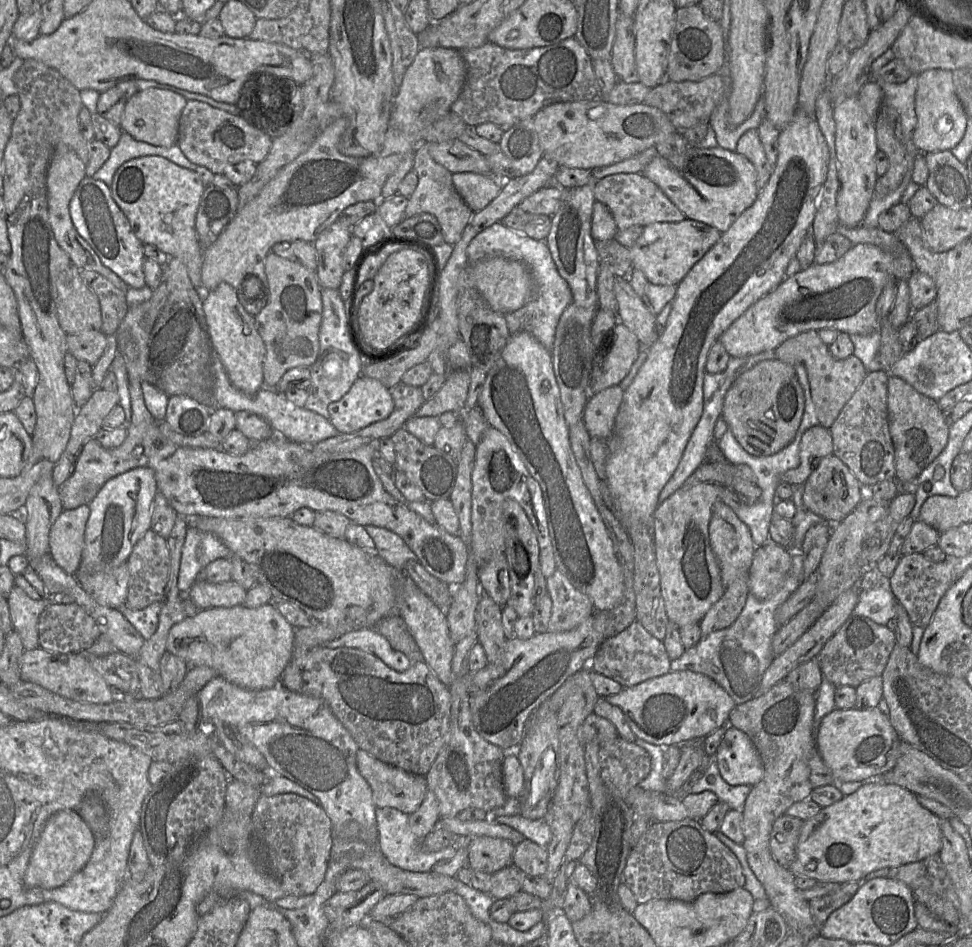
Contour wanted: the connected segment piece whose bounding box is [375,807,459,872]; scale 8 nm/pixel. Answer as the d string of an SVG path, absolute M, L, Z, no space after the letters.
M376 807L376 828L378 831L377 847L386 859L394 866L411 872L428 872L441 860L455 855L459 845L454 843L437 852L424 852L421 849L422 839L417 838L410 829L409 815L395 808Z

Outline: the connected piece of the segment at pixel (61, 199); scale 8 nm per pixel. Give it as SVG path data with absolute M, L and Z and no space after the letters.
M58 144L53 152L47 171L47 196L49 222L55 239L69 256L72 265L78 269L91 270L108 279L114 286L126 293L130 287L112 270L103 265L90 245L77 232L70 215L70 201L80 182L86 177L86 165L78 155L65 144Z

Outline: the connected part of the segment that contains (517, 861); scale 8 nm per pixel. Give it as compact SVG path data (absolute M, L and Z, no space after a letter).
M524 838L515 846L512 864L531 876L544 876L548 868L547 849Z

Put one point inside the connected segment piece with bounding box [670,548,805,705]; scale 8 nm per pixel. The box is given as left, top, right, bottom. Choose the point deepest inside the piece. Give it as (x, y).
(736, 657)

